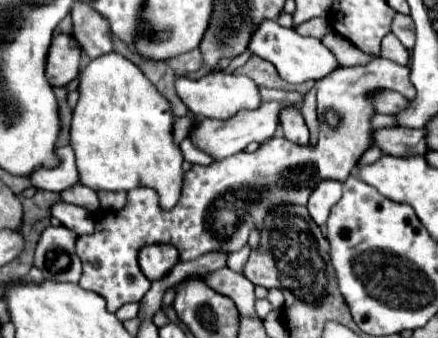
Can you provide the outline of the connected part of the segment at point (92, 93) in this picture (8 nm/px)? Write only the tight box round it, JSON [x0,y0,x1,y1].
[70,52,184,210]

